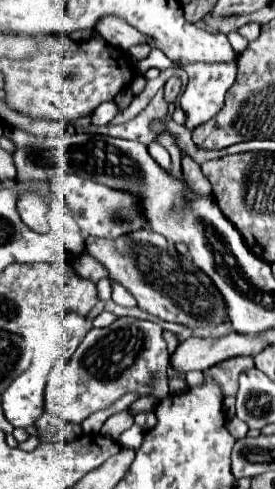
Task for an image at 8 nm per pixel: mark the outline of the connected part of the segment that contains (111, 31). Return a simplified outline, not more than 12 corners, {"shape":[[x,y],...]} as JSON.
{"shape":[[115,16],[103,18],[95,30],[115,48],[127,52],[151,44],[147,36]]}

